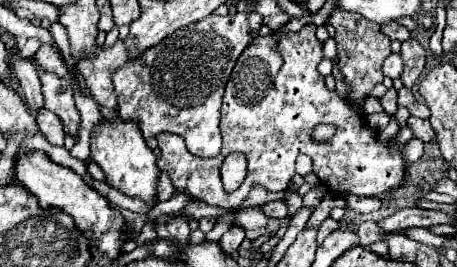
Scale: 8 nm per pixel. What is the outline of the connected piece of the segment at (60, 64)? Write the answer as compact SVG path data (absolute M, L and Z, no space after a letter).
M42 44L40 50L36 52L36 60L38 64L46 70L46 72L54 72L58 76L68 76L68 68L64 64L64 58L60 54L60 50L56 46L48 46L48 44Z

